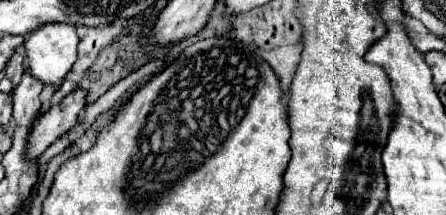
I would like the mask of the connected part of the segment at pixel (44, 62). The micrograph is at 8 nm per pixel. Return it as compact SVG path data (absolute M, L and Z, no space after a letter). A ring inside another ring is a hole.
M44 23L36 33L44 33L44 37L28 37L24 43L30 73L42 83L60 87L76 61L76 27L70 27L70 23Z

